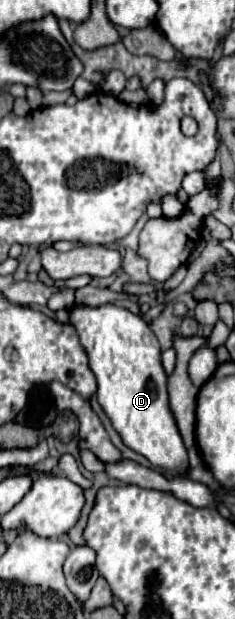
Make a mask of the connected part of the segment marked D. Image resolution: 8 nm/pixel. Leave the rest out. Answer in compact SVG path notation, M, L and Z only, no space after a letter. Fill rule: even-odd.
M102 305L96 309L76 307L70 313L70 321L80 335L80 343L90 359L90 369L96 375L98 403L122 441L144 455L152 465L168 469L170 475L184 475L188 469L188 455L168 405L166 373L160 363L156 335L138 315L116 305Z

